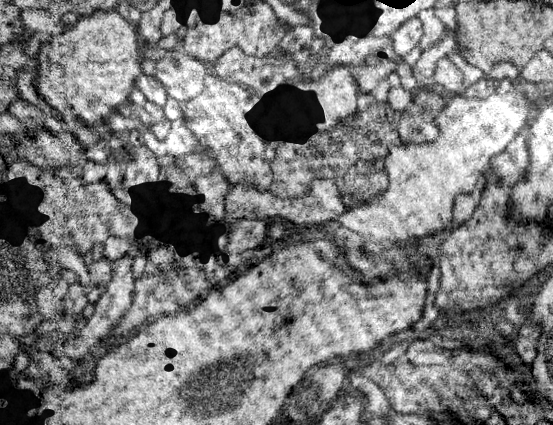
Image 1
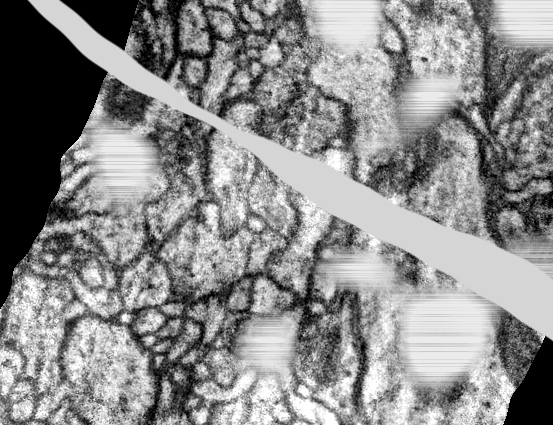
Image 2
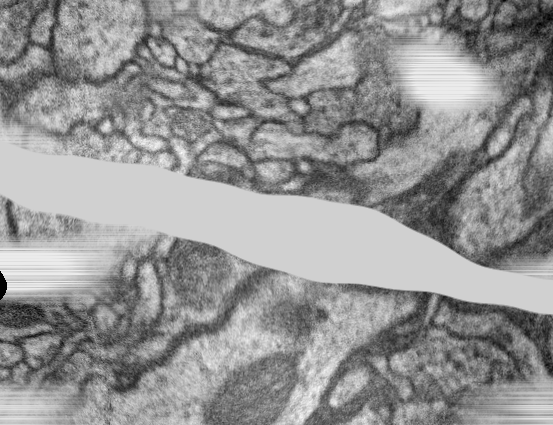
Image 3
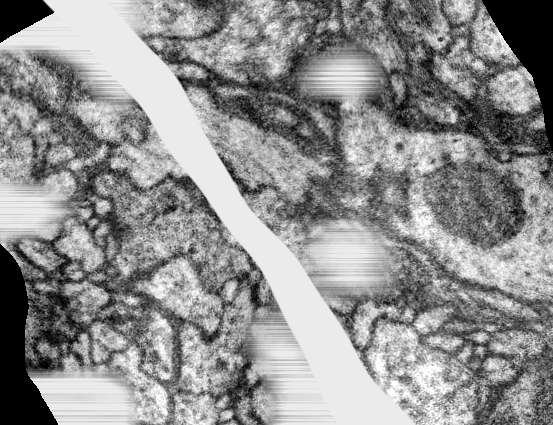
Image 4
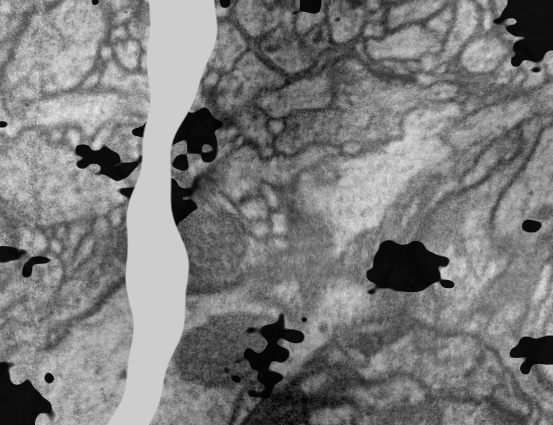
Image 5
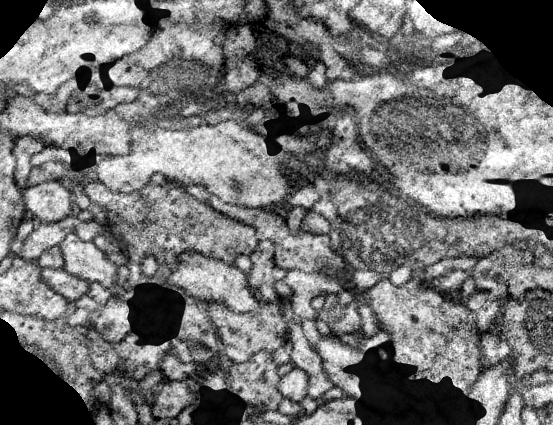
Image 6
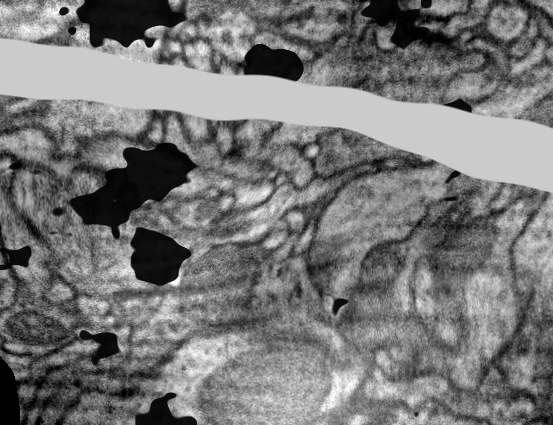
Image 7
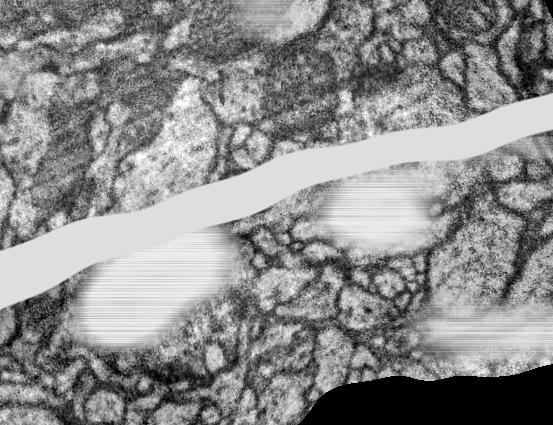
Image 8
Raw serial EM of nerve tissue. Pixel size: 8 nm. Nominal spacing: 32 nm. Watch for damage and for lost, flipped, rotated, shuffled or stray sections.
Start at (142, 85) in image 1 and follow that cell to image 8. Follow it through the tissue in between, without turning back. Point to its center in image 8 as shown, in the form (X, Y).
(388, 282)

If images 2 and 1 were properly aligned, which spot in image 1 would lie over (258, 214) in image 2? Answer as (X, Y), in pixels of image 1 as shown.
(278, 154)

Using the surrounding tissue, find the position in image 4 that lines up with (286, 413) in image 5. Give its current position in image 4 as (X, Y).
(486, 119)

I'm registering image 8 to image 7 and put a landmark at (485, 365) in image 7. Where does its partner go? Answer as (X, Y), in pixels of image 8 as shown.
(19, 97)

